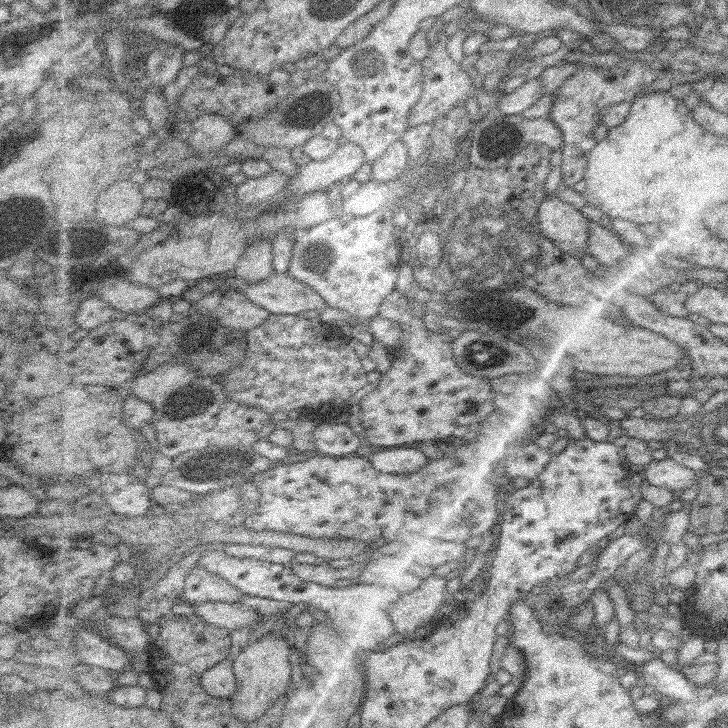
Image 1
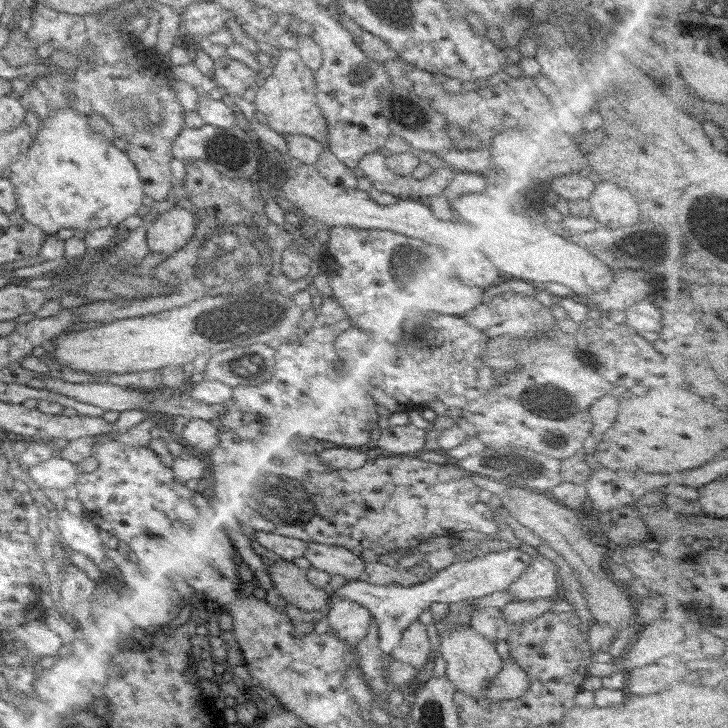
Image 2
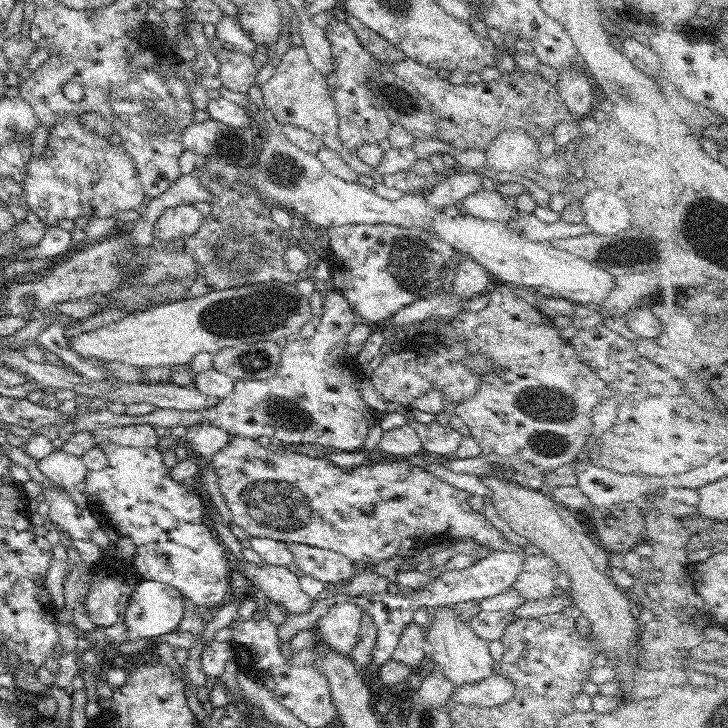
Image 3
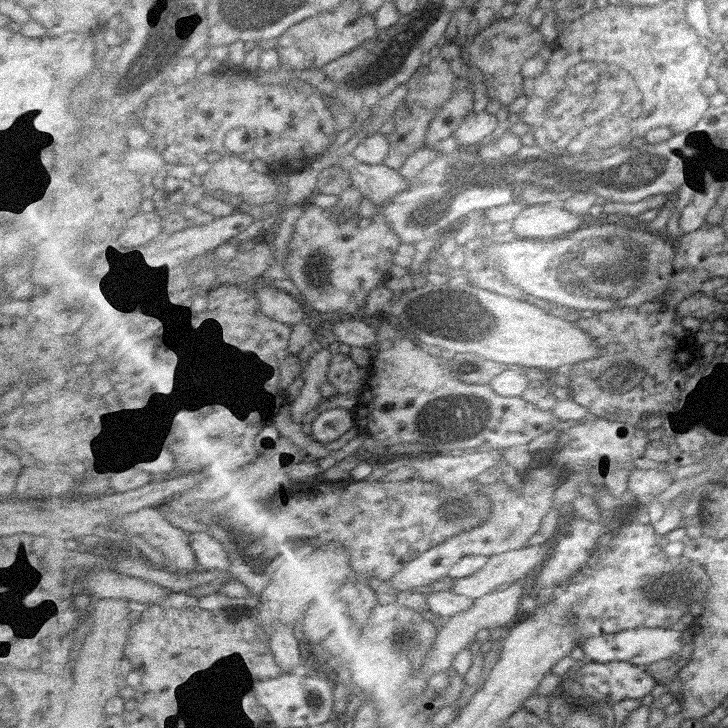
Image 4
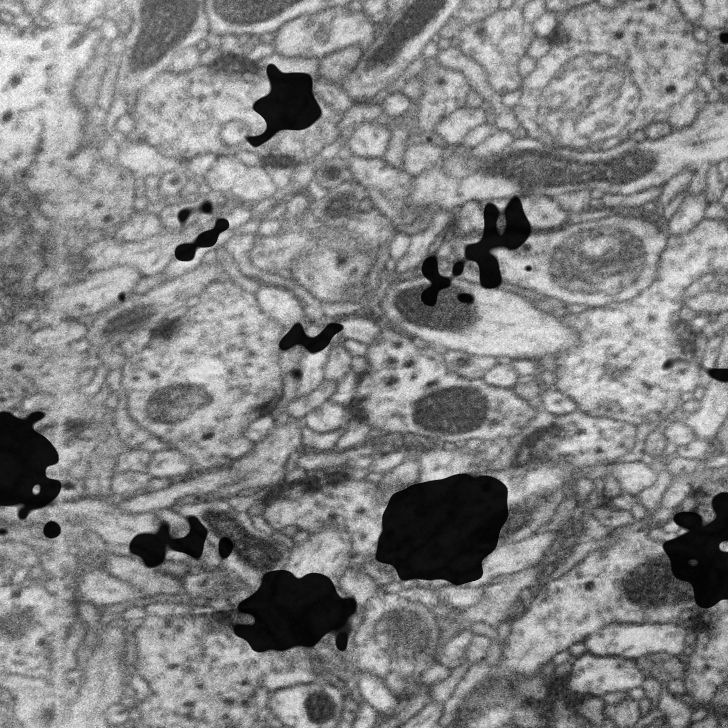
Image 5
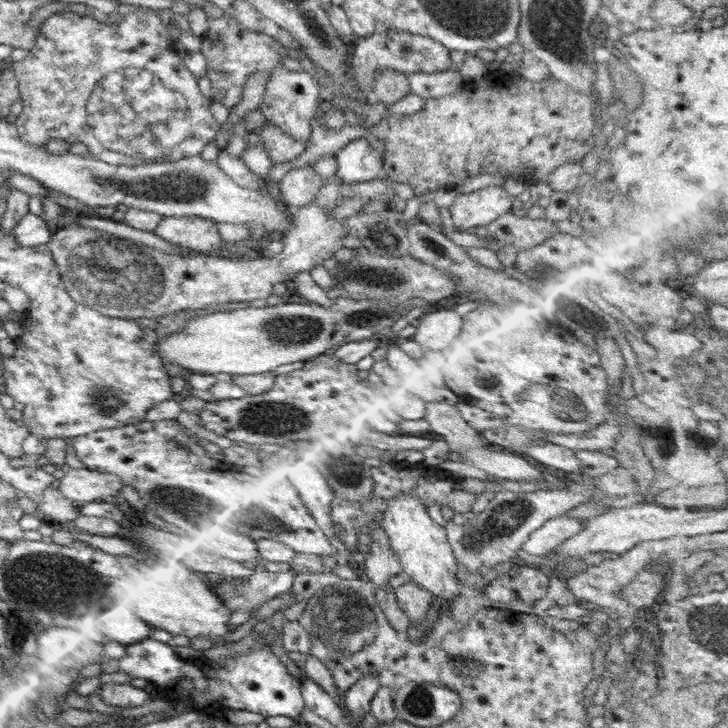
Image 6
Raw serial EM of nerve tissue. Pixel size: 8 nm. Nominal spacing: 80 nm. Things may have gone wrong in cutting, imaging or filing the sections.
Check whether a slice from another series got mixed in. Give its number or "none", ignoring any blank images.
none

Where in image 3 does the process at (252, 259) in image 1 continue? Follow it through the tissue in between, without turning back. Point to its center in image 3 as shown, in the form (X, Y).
(470, 280)

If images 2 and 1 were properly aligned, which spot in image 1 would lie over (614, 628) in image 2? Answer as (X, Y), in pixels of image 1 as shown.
(122, 627)

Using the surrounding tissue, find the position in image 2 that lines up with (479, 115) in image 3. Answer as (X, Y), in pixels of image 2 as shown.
(475, 120)

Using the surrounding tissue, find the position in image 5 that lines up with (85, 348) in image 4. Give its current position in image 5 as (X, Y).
(89, 355)

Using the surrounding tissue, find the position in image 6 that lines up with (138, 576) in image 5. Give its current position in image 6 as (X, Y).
(596, 580)

